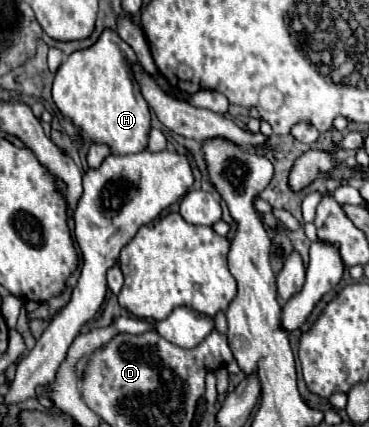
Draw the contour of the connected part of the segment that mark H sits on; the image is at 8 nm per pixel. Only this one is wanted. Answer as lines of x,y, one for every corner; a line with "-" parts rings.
105,31
93,47
69,55
53,81
53,101
61,115
69,119
81,135
93,143
109,145
109,149
119,155
145,151
151,129
147,101
141,97
129,67
135,59
133,49
117,33

